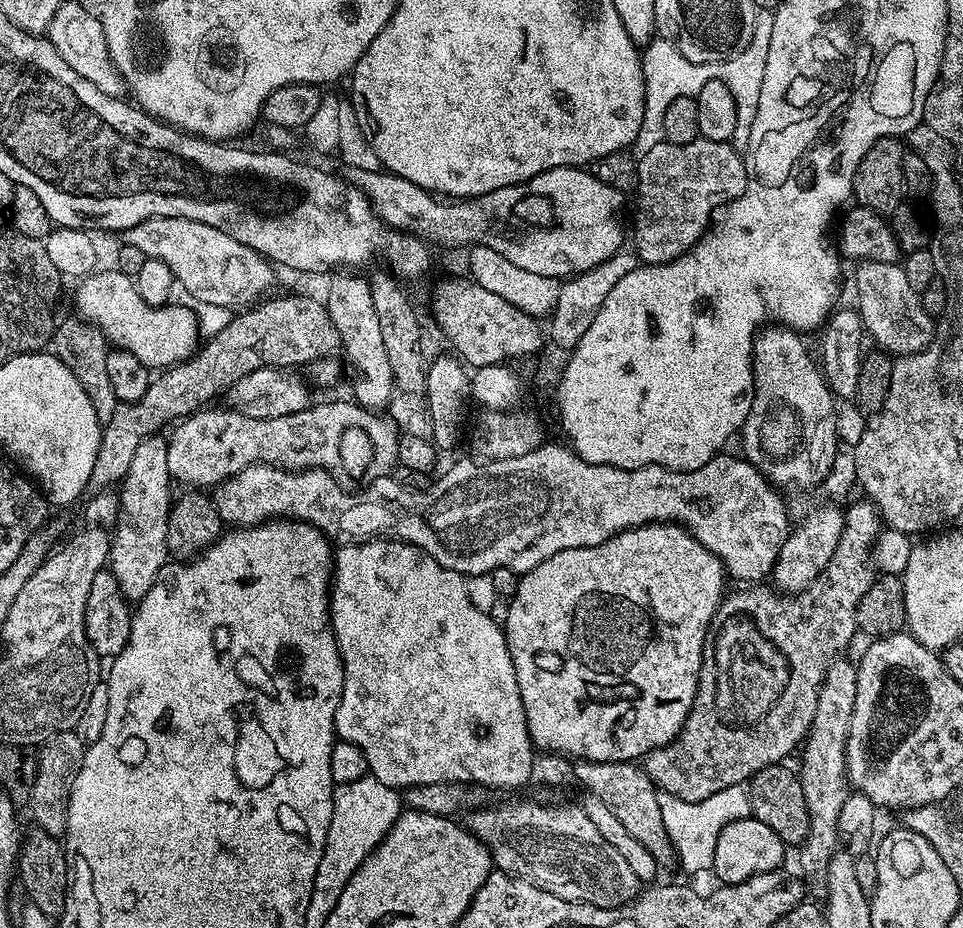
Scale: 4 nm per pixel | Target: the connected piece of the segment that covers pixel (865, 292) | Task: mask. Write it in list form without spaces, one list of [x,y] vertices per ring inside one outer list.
[[[861,260],[856,268],[856,301],[855,307],[864,324],[865,333],[876,339],[875,347],[893,357],[908,356],[922,350],[932,340],[934,331],[933,313],[924,309],[921,293],[910,286],[900,264]]]

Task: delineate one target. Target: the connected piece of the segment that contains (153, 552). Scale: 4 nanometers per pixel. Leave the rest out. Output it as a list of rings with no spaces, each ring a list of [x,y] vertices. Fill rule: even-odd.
[[[163,435],[142,438],[138,450],[134,450],[134,458],[130,458],[130,470],[126,470],[124,479],[118,490],[118,511],[114,517],[116,533],[112,532],[109,543],[108,570],[114,574],[123,596],[130,602],[139,602],[147,594],[156,581],[158,573],[168,562],[168,509],[174,492],[168,487],[174,484],[168,469],[168,440]]]

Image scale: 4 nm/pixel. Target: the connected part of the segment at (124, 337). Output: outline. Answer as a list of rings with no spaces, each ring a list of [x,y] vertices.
[[[117,268],[96,270],[82,278],[77,286],[77,315],[99,329],[111,345],[133,353],[149,370],[163,370],[180,364],[198,350],[200,320],[197,313],[177,302],[162,308],[149,306],[139,297],[135,281]]]

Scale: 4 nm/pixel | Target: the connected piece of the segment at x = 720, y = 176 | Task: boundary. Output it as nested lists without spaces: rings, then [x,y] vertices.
[[[697,138],[685,144],[656,144],[650,154],[639,157],[636,178],[634,251],[644,264],[665,264],[689,252],[708,231],[714,213],[743,194],[748,166],[731,143]]]

